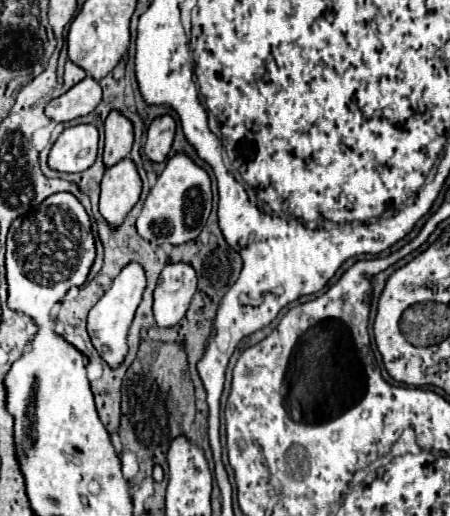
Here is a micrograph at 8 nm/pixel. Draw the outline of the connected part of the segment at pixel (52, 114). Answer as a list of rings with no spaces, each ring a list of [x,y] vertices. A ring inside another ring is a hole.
[[[86,77],[64,95],[52,99],[46,105],[44,113],[48,119],[56,123],[68,123],[72,119],[92,113],[100,103],[100,99],[102,99],[102,87],[92,77]]]

